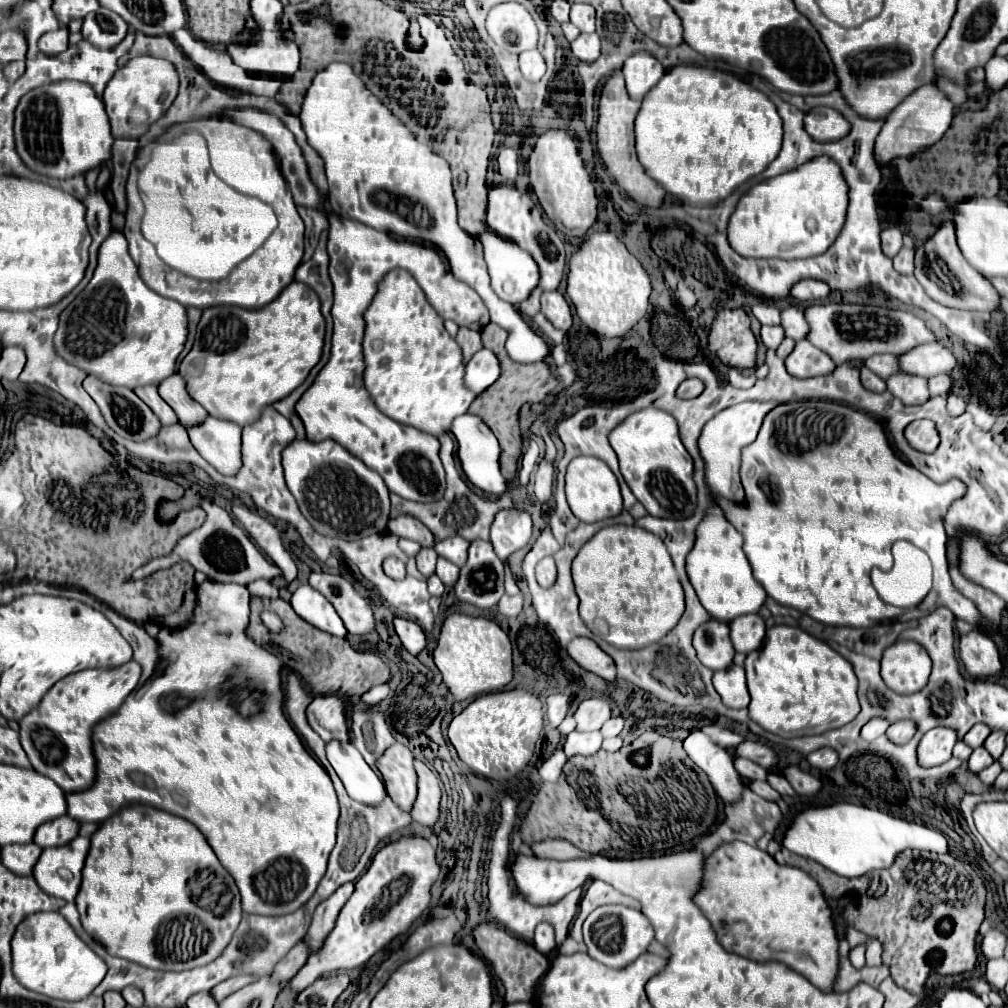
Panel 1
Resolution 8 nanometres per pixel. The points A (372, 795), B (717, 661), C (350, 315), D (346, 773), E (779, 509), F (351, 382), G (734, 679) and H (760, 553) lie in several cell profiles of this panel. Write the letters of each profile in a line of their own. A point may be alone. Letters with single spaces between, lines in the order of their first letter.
A D
B
C F
E H
G

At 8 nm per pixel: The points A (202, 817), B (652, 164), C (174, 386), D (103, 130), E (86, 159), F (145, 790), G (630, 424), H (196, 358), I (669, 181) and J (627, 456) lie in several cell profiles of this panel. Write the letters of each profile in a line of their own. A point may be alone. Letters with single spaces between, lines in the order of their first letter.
A F
B I
C
D E
G J
H

